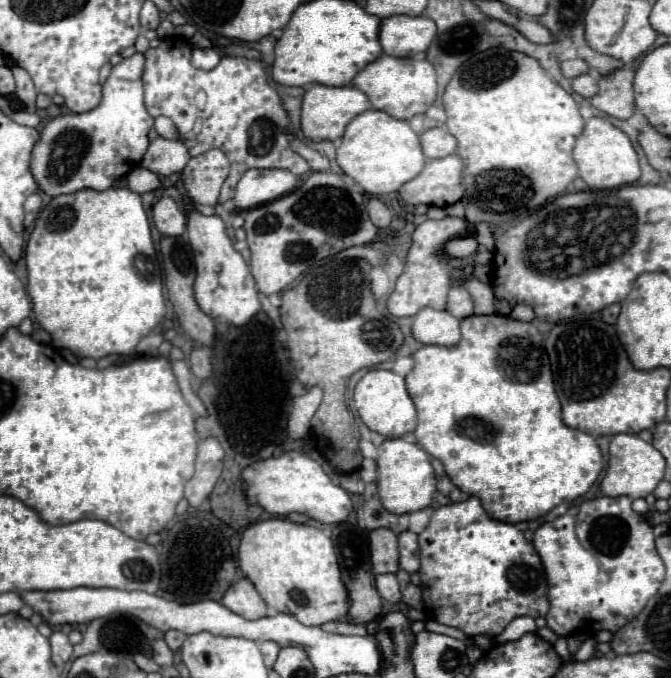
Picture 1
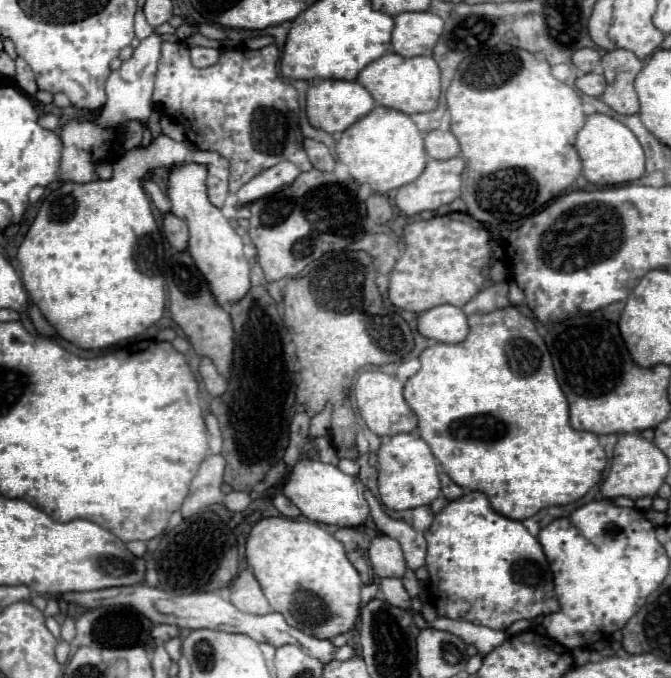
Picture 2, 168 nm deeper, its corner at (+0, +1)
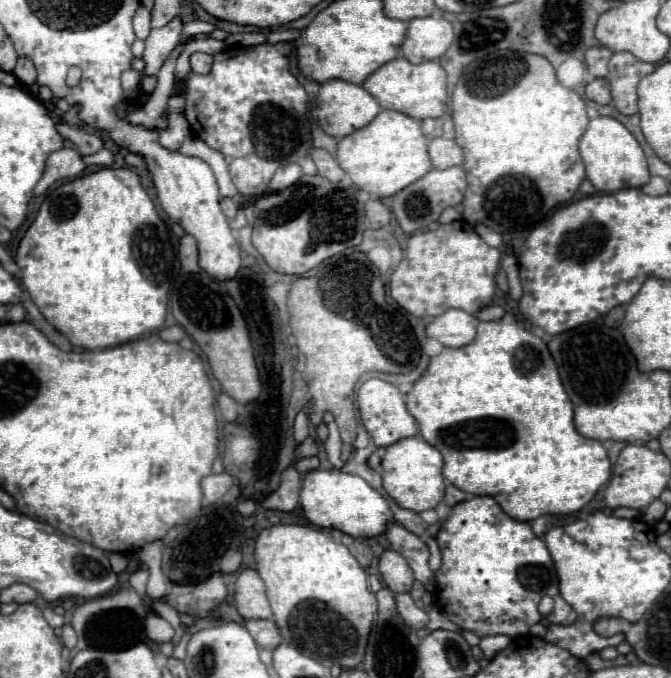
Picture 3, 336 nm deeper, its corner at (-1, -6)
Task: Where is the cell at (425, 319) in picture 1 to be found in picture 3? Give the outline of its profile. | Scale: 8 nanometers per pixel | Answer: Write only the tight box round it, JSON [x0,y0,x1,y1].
[425,309,477,347]

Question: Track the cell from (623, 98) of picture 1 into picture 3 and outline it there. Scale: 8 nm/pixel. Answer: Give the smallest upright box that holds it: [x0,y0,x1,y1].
[609,53,655,115]

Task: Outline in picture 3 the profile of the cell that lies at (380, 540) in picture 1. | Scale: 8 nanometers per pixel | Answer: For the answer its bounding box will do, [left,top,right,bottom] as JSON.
[379,549,413,593]

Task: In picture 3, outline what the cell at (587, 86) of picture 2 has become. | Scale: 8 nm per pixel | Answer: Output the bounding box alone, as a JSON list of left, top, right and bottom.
[585,79,611,105]

